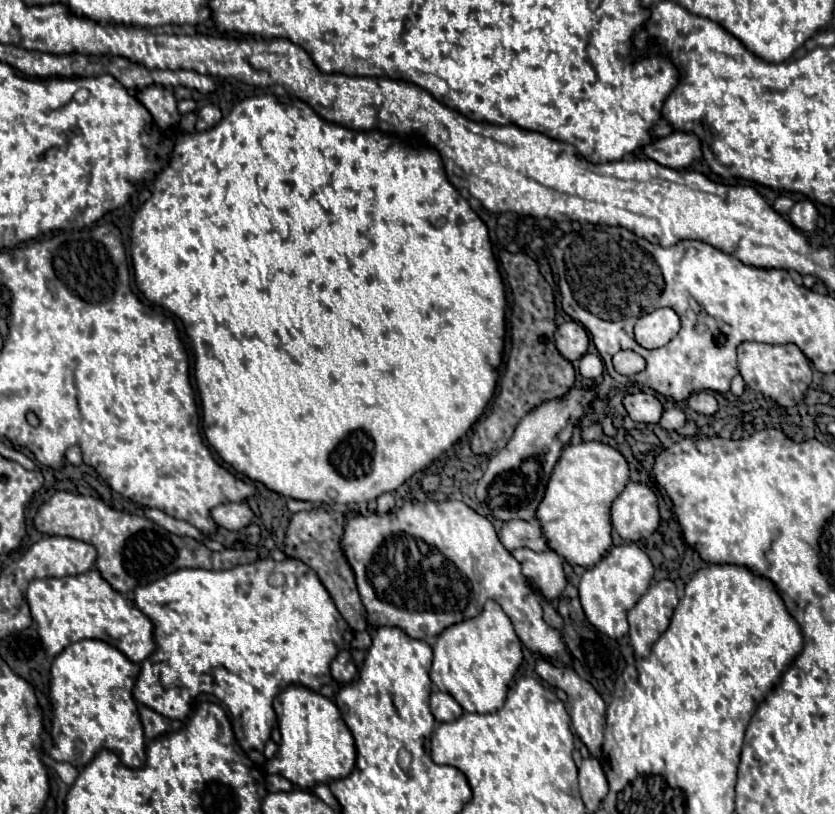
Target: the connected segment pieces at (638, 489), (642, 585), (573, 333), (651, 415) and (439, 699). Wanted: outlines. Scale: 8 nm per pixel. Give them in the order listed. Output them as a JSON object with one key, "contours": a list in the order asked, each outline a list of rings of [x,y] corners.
{"contours":[[[[629,482],[611,506],[613,530],[631,542],[649,538],[659,526],[655,494],[637,482]]],[[[637,544],[613,546],[597,566],[585,570],[579,582],[579,598],[587,622],[595,626],[601,634],[607,634],[609,638],[623,638],[629,630],[627,614],[633,608],[633,604],[637,604],[641,594],[647,592],[651,578],[651,560]]],[[[565,322],[555,332],[555,346],[563,358],[569,362],[577,362],[589,346],[589,334],[579,322]]],[[[649,392],[629,394],[625,398],[625,408],[635,422],[651,424],[651,422],[659,422],[663,416],[663,404],[655,394],[649,394]]],[[[433,692],[429,698],[429,706],[437,722],[451,722],[463,714],[463,708],[447,692]]]]}

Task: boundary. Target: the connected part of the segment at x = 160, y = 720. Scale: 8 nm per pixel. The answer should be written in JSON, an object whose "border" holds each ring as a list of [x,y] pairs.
{"border":[[[139,704],[139,716],[141,716],[147,740],[153,740],[153,738],[157,738],[157,736],[161,736],[161,734],[165,734],[165,732],[171,730],[167,718],[163,718],[161,714],[153,712],[151,708],[147,708],[143,704]]]}

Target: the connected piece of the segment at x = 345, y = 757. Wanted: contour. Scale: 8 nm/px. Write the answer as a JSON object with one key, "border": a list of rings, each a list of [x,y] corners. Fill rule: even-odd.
{"border":[[[291,684],[275,698],[273,708],[279,720],[281,744],[277,754],[265,762],[269,774],[279,774],[303,790],[349,776],[355,766],[353,736],[329,698],[307,686]]]}

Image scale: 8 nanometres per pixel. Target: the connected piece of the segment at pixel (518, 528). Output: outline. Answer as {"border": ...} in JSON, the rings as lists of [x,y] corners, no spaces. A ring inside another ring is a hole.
{"border":[[[507,520],[507,522],[503,522],[497,536],[509,552],[515,548],[531,548],[535,552],[547,550],[547,544],[541,536],[541,530],[537,528],[535,522],[531,524],[527,520]]]}

